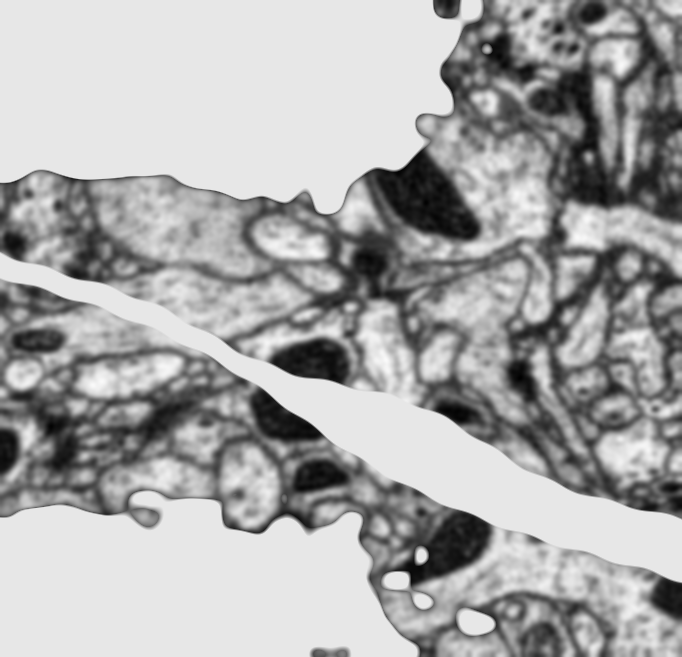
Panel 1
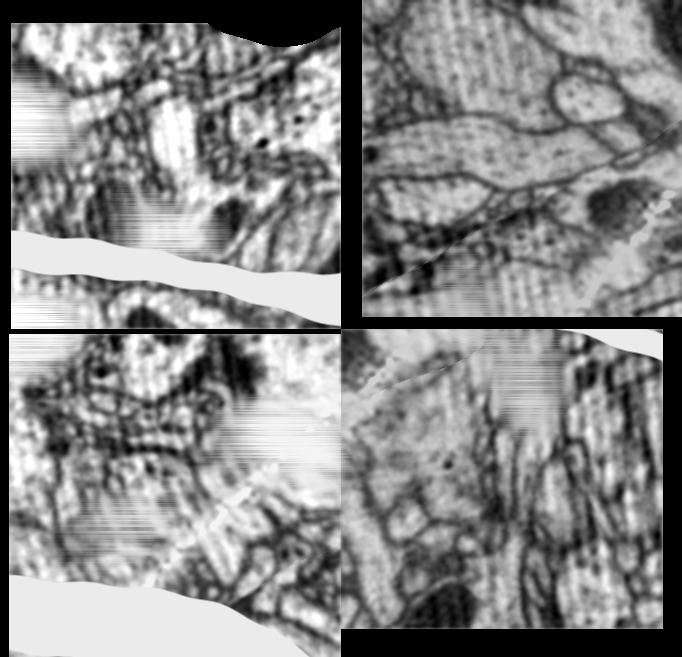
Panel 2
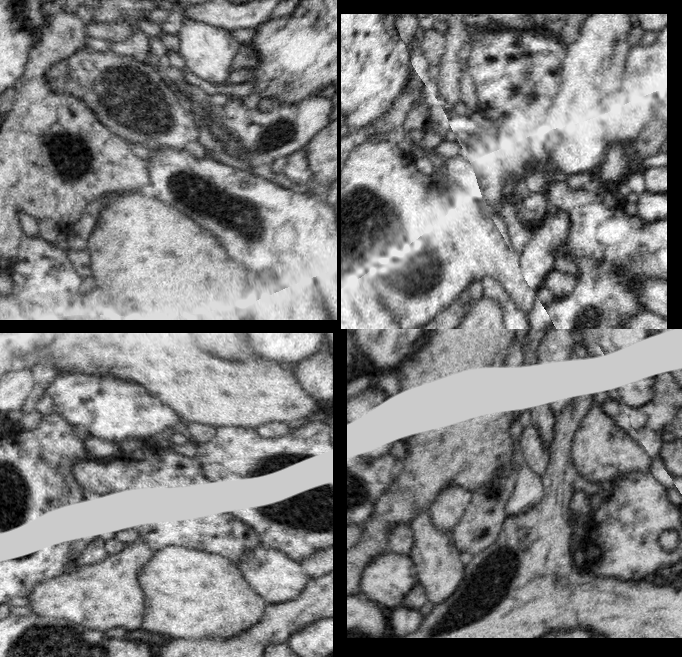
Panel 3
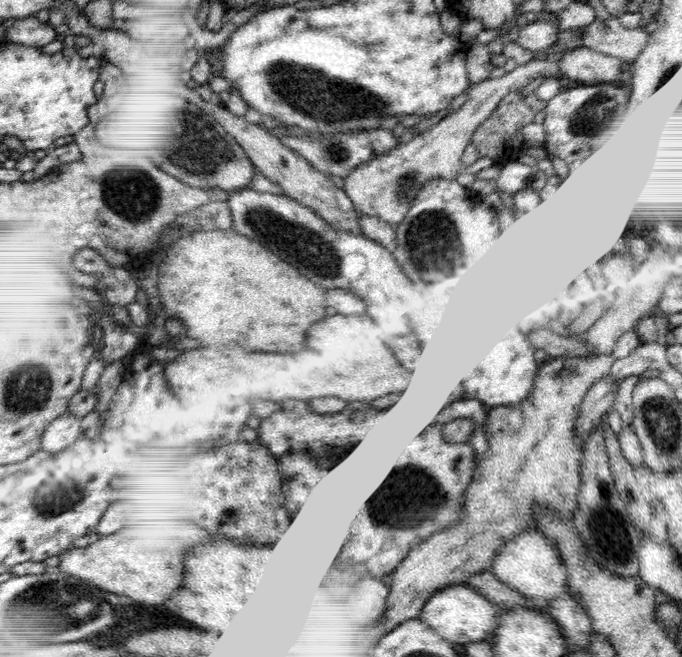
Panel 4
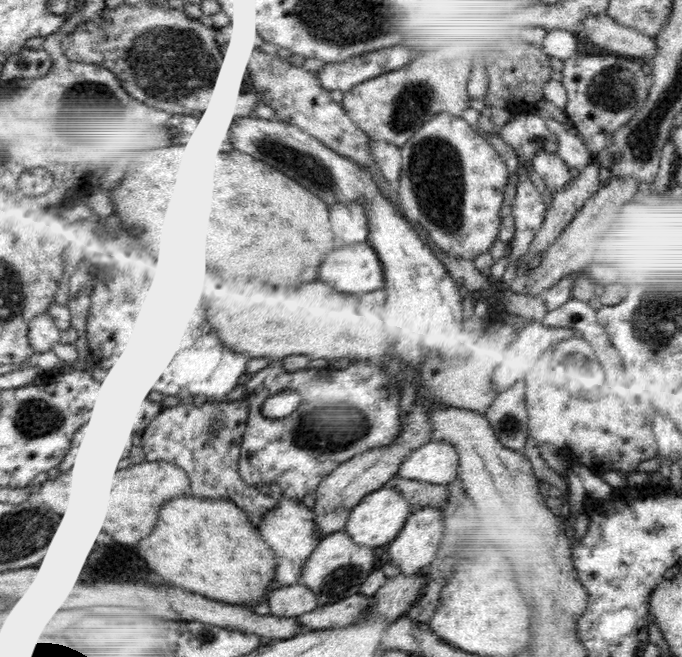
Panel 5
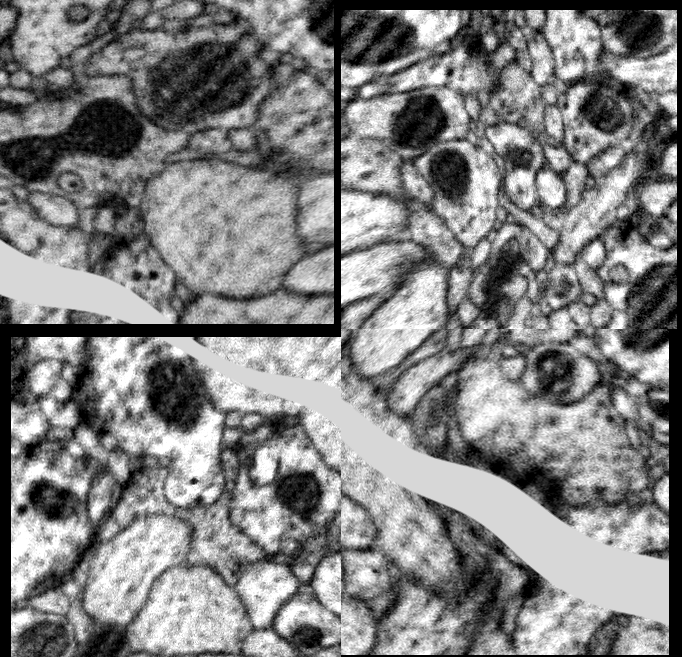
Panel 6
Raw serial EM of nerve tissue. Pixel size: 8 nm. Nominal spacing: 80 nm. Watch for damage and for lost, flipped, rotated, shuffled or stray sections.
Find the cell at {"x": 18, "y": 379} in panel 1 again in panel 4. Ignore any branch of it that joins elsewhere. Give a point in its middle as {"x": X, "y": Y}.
{"x": 63, "y": 431}

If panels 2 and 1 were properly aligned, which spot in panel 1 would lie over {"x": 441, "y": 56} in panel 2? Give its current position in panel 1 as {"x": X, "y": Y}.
{"x": 139, "y": 206}

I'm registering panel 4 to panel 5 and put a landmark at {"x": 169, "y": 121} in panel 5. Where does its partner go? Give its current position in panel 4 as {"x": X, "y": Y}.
{"x": 208, "y": 206}

